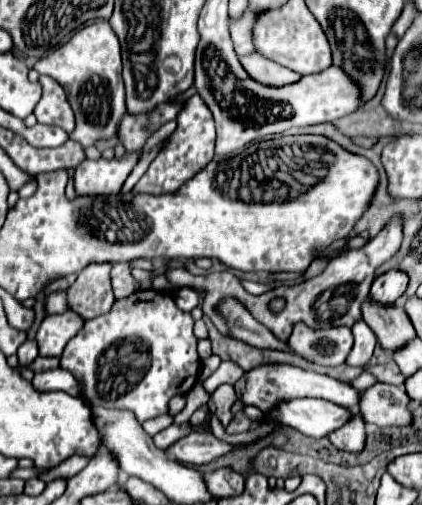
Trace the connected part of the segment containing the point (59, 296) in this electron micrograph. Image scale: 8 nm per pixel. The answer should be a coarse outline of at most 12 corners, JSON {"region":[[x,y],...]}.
{"region":[[68,289],[52,291],[46,297],[46,313],[70,311]]}

